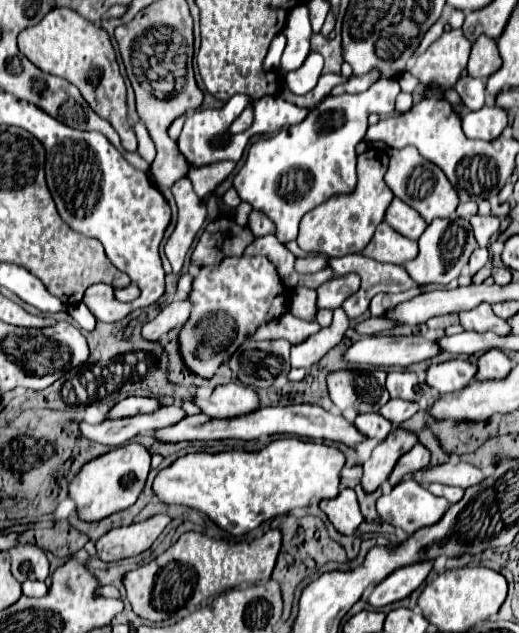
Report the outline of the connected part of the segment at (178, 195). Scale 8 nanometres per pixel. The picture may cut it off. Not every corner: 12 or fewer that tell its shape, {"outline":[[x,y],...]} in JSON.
{"outline":[[188,177],[172,187],[178,225],[166,243],[174,273],[206,219]]}

